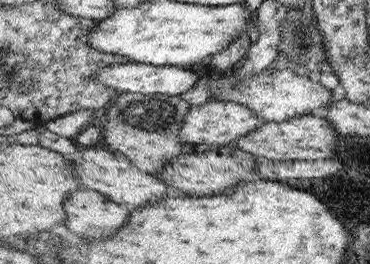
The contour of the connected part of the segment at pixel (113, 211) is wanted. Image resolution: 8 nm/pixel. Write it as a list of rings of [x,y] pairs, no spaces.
[[[82,190],[72,192],[66,211],[68,211],[67,227],[72,232],[84,237],[108,237],[114,235],[126,221],[130,221],[130,208],[114,202],[102,191]]]

